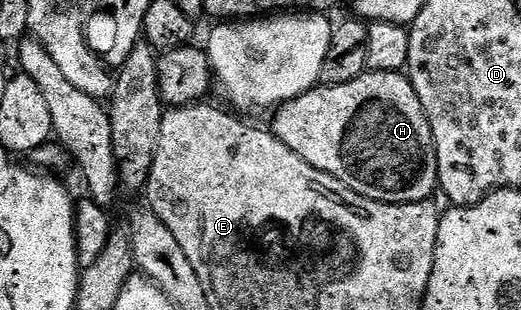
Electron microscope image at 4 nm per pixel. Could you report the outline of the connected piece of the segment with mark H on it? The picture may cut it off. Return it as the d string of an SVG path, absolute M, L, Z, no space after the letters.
M368 71L349 83L324 85L302 93L297 99L287 101L274 110L275 137L289 151L301 155L317 171L333 175L345 187L357 195L368 197L381 203L404 205L432 200L439 189L439 164L433 143L433 131L413 91L413 83L402 72L376 73Z

